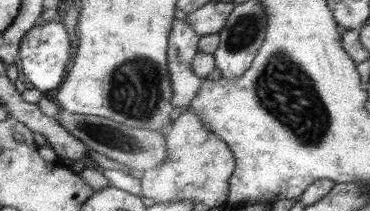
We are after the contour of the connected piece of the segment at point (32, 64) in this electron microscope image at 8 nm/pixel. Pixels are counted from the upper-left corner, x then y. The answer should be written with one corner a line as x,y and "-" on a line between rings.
55,19
53,22
44,24
42,21
35,23
20,40
18,55
20,59
20,67
22,75
28,83
32,84
34,89
41,92
50,91
50,89
58,88
58,84
62,81
64,75
64,67
68,63
70,55
70,41
68,34
62,24

